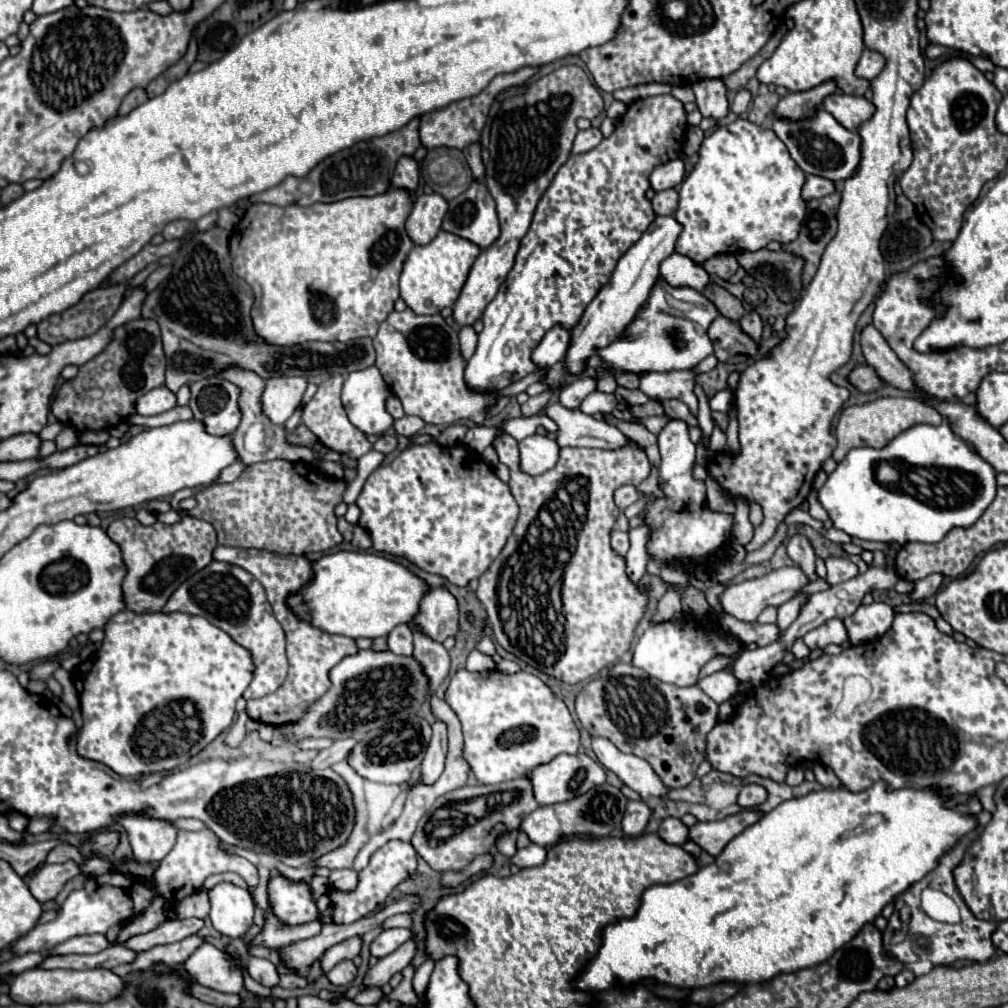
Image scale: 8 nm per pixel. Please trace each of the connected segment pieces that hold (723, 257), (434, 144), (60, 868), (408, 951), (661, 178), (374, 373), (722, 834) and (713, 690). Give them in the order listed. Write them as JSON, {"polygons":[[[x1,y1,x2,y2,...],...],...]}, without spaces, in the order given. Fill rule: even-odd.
{"polygons":[[[719,254,719,256,713,256,713,258,705,260,703,268,709,274,717,274,719,278,729,280,735,274,735,270,739,268,739,262,737,262,737,258,733,254]],[[519,68,515,72,509,72,509,74,499,74,495,76,495,80,491,80,491,84,475,94,475,96,469,96,469,98,463,98,455,104,449,104,447,108,441,108,441,110,435,110,435,112,429,112,429,114,423,114,421,116,421,128,419,128,419,134,421,134,421,144,425,148,439,148,439,146,447,146,447,148,467,148,467,144,475,144,475,140,481,138,481,130,487,122,487,114,489,114,489,108,495,100,495,96,509,88,509,86,517,86,517,84,525,84,531,76,535,76,539,72,539,68]],[[73,860,63,862,63,864,45,864,33,878,27,880,31,894,39,900,39,902,47,902,53,900,63,886,81,874,81,866]],[[409,940,403,946,399,946,393,954,377,960,377,964,367,972,367,976,363,980,363,988,369,990,369,988,385,986,393,974,401,972,409,964,413,954,415,954,415,942]],[[675,158,675,160,669,160,667,164,657,166,649,178,653,190,675,188,683,180,685,180,685,162,681,158]],[[377,366,361,372,351,372,343,386,343,406,355,428,363,434,383,436,393,428,393,418,385,410,385,398,389,396,387,384,383,384]],[[745,810,741,814,729,816,725,820,717,822,697,822,689,828,689,840,697,842,701,850,709,852,711,856,719,856,721,850,727,846,729,840,733,840,737,834,741,834,747,826,755,824,763,814]],[[715,672,715,674,701,678,697,684,707,696,711,696,717,704,721,704,735,696,739,680,731,672]]]}

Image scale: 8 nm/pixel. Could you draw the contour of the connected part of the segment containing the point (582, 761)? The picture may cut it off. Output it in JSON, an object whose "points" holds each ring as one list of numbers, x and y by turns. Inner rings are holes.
{"points":[[579,752,575,756,571,756,571,754,559,754,559,756,555,756,555,760,551,760,547,764,539,764,539,768,533,768,525,778,531,780,535,800,541,806,551,806,551,804,567,802,567,800,571,800,575,796,585,794,593,786,603,784,605,782,605,770,601,768,601,764,597,760,593,760,587,754]]}

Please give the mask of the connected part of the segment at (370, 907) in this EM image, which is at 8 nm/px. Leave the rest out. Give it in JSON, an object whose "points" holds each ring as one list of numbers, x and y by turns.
{"points":[[401,840,387,842,383,848,379,848,371,856,369,866,359,872,359,882,357,882,355,890,345,892,345,890,339,890,339,888,331,888,327,892,329,904,331,904,333,922,335,924,351,924,351,922,357,922,357,920,369,916,371,912,375,912,375,908,381,908,385,904,385,898,391,894,391,890,407,874,411,874,415,870,417,870,417,854,415,854,413,846,409,842,401,842]]}

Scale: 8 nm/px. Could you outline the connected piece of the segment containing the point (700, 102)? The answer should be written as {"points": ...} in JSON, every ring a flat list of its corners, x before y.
{"points":[[697,80,693,84,695,102,699,106,699,112,703,116,711,118,725,118,729,114,729,102,727,102,727,88,723,80]]}

